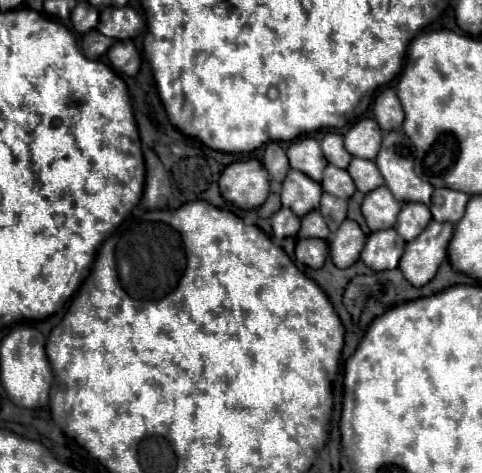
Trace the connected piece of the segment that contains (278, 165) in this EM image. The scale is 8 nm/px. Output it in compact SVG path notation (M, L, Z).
M270 142L266 144L266 150L264 150L264 166L270 174L272 180L276 182L284 182L288 170L290 170L290 164L288 164L288 158L286 158L286 152L282 150L282 146L278 142Z

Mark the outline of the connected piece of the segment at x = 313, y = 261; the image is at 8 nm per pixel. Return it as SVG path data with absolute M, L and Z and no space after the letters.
M306 238L306 240L298 240L298 244L296 244L296 260L304 266L322 268L326 256L328 256L326 240Z

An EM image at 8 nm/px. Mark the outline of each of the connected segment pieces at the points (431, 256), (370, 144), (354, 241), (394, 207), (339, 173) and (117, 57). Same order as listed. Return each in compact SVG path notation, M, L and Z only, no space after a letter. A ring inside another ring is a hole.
M432 220L418 238L406 244L398 268L412 286L420 288L434 278L440 262L446 258L452 230L452 224Z
M362 118L358 120L346 134L344 134L344 144L346 150L352 156L358 158L368 158L374 160L374 156L378 154L382 142L382 130L378 128L378 122L372 118Z
M344 220L338 232L330 238L330 258L338 268L350 268L364 248L366 236L354 220Z
M380 186L366 194L362 202L362 214L366 218L366 224L372 232L382 228L394 228L396 216L400 212L400 202L394 200L392 192L386 186Z
M330 164L330 166L326 166L326 170L324 170L322 190L328 192L328 194L332 194L332 196L338 196L338 198L348 200L348 198L356 192L356 186L354 186L352 176L350 176L346 170L334 168L334 166Z
M116 42L108 50L108 60L118 72L126 76L136 76L140 70L140 54L132 42Z

